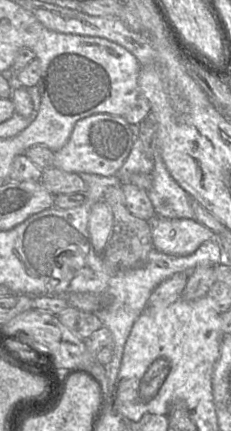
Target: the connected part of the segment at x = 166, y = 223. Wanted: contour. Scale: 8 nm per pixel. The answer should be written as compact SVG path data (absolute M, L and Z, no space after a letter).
M154 217L147 221L152 229L154 250L172 256L189 256L214 233L195 219Z

